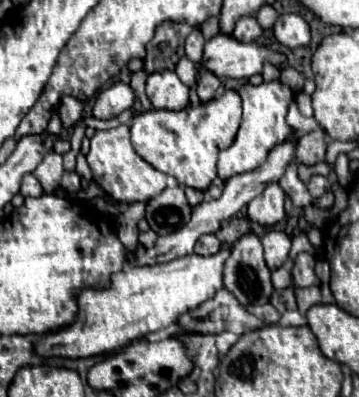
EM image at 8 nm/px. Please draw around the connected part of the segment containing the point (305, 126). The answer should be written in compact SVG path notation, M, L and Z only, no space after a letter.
M292 103L292 105L290 105L286 121L296 129L296 133L292 135L292 139L298 139L300 135L306 135L306 133L310 133L310 131L318 129L318 123L316 123L314 119L306 119L306 117L302 117L302 115L300 115L300 111L298 111L296 103Z

